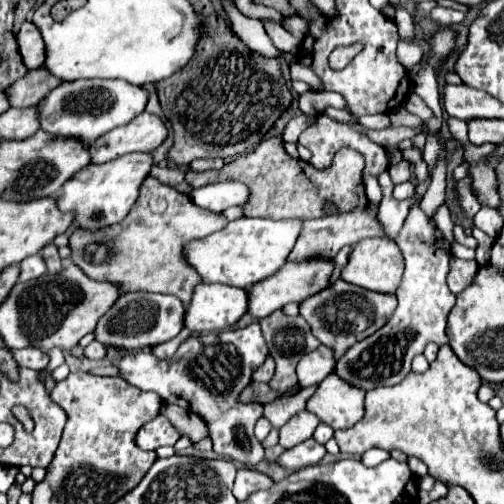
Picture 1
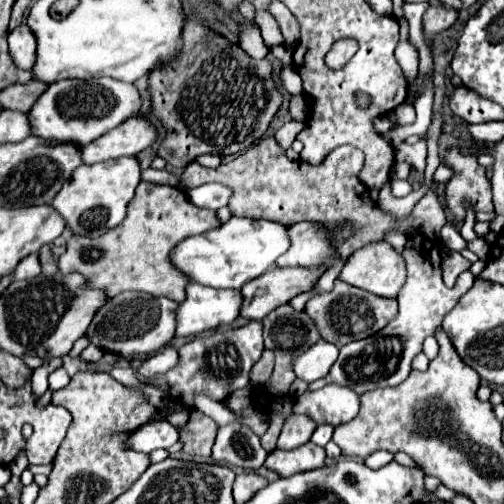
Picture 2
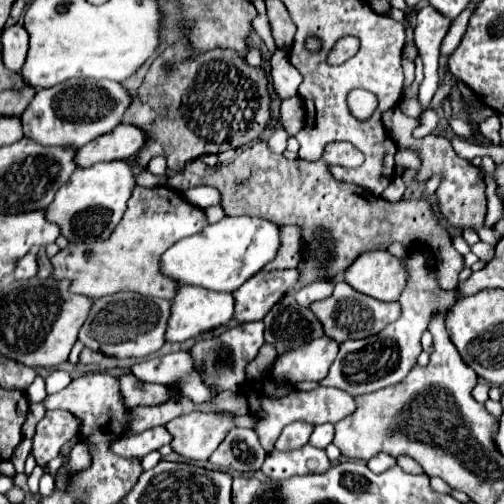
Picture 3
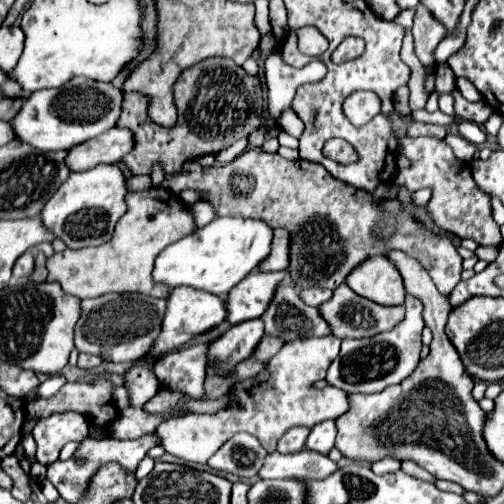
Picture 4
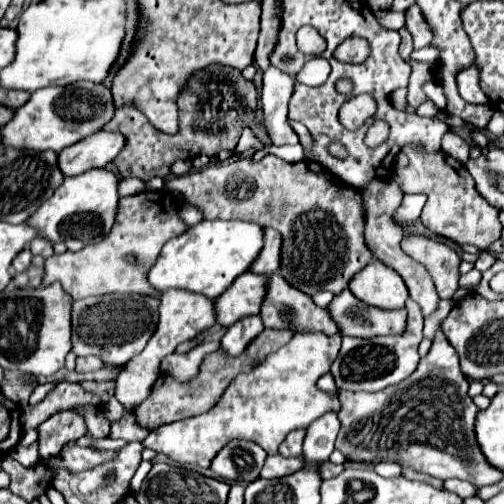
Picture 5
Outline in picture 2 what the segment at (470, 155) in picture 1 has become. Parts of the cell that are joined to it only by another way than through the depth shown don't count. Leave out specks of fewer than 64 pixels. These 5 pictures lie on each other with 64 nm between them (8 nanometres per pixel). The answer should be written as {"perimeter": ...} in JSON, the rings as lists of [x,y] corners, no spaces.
{"perimeter":[[[448,148],[446,154],[444,154],[444,162],[446,162],[448,168],[454,170],[454,176],[446,182],[446,188],[444,188],[444,198],[446,198],[448,212],[456,220],[464,220],[468,208],[472,208],[474,214],[478,214],[478,212],[492,212],[490,182],[486,180],[486,168],[476,162],[476,156],[462,156],[456,148]]]}

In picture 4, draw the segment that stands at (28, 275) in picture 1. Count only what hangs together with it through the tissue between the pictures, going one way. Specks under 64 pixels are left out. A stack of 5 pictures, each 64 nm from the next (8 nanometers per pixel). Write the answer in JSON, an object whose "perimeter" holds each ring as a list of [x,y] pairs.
{"perimeter":[[[28,250],[28,252],[24,252],[16,260],[16,264],[14,264],[14,276],[28,276],[32,272],[32,268],[34,268],[34,254]]]}

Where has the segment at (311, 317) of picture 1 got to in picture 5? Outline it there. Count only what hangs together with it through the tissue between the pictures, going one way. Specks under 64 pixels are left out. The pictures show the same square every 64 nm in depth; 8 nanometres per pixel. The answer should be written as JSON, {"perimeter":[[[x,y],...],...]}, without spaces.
{"perimeter":[[[350,290],[340,292],[328,304],[332,318],[338,322],[344,336],[374,338],[400,334],[406,328],[406,310],[380,310],[372,308],[352,296]]]}

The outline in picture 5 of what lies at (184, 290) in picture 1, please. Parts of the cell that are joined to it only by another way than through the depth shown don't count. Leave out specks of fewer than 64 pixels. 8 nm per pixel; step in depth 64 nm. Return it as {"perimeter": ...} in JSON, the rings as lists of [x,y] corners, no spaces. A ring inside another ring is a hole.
{"perimeter":[[[166,190],[160,192],[140,192],[128,198],[120,198],[116,220],[112,232],[78,252],[66,250],[64,254],[54,254],[44,262],[44,280],[42,284],[60,282],[64,292],[72,300],[82,300],[88,296],[104,296],[104,294],[148,294],[154,296],[156,290],[146,280],[146,270],[158,258],[158,250],[166,244],[166,240],[182,234],[188,226],[178,218],[178,202]],[[126,254],[138,254],[140,266],[138,270],[124,262]]]}

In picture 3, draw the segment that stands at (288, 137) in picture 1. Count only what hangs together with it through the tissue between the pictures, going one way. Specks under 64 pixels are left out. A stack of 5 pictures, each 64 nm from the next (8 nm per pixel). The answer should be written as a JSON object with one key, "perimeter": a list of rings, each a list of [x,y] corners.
{"perimeter":[[[280,128],[280,130],[276,130],[276,132],[268,138],[268,148],[270,148],[272,152],[282,152],[282,150],[286,148],[286,140],[288,140],[288,134],[286,134],[284,128]]]}

